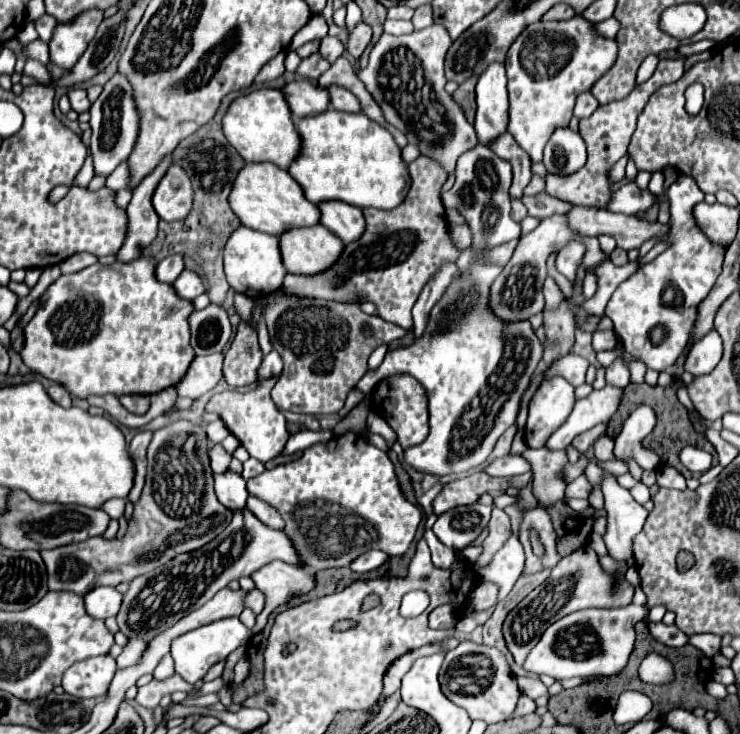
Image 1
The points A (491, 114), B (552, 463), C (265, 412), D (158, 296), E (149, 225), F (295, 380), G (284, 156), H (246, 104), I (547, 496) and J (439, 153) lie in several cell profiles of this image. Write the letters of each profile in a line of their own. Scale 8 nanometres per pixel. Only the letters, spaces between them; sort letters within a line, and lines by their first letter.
A
B I
C
D
E
F
G H
J

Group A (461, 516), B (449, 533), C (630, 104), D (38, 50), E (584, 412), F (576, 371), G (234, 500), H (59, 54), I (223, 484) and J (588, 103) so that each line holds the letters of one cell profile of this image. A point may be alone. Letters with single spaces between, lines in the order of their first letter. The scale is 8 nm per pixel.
A B
C
D
E
F
G I
H
J

